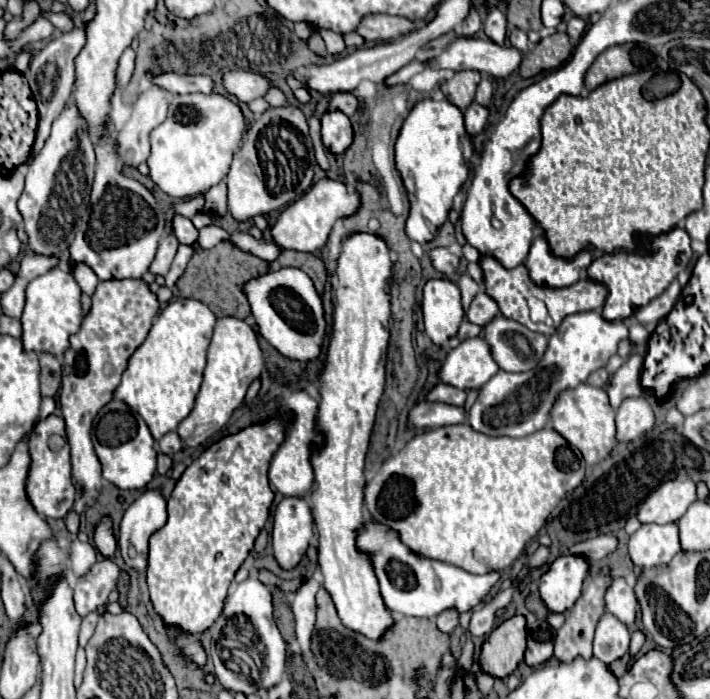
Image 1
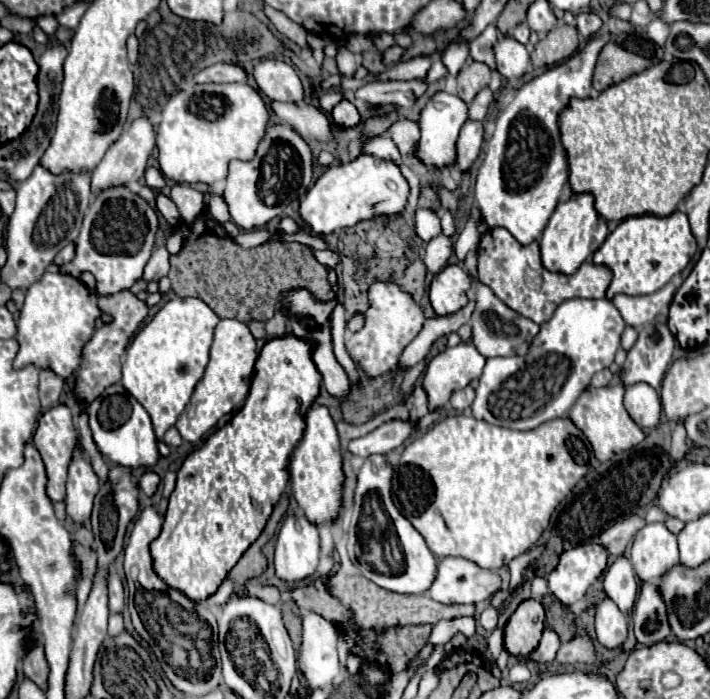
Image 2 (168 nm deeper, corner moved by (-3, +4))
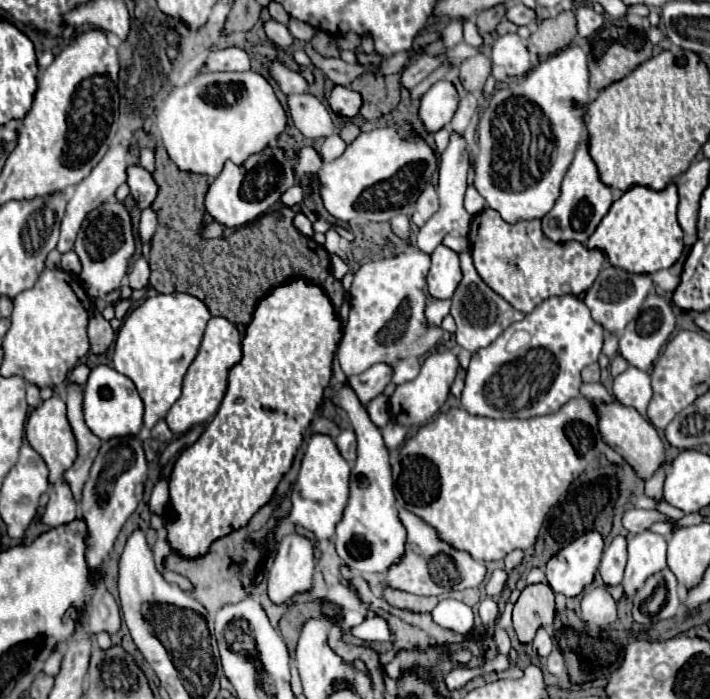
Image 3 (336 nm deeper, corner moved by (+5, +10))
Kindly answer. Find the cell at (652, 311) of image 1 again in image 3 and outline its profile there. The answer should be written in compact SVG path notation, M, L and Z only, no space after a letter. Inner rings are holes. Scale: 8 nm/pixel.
M609 262L603 264L601 274L597 276L597 282L585 292L583 302L589 306L593 320L611 334L621 334L621 330L637 316L637 310L641 308L647 294L655 288L653 278L649 274L629 274L625 270L617 270L615 266L609 266Z

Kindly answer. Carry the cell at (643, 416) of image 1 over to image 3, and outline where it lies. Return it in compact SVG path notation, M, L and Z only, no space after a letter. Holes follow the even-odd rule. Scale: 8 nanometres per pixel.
M629 366L613 382L613 396L623 406L633 406L641 416L645 416L647 404L651 400L651 380L649 374Z

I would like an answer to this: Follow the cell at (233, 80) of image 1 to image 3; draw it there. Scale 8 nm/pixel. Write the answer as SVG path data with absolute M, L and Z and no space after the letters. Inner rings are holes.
M273 62L271 68L269 68L269 72L271 72L271 76L279 82L281 90L283 90L285 94L305 94L307 88L309 88L307 80L305 80L299 72L293 72L293 70L285 68L285 66L279 64L279 62Z

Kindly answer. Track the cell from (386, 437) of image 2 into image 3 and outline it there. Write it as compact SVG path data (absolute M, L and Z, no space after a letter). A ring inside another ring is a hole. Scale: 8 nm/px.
M351 428L343 430L343 432L339 434L339 438L337 438L335 444L337 444L341 456L353 466L353 462L357 460L357 438L355 438L353 430L351 430Z

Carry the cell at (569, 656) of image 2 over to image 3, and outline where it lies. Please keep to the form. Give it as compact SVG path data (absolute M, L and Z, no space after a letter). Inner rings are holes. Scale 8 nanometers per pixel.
M557 648L547 656L545 668L547 668L547 672L551 672L553 676L559 676L559 674L565 672L565 662L563 662L563 656L561 656L561 652L559 652Z

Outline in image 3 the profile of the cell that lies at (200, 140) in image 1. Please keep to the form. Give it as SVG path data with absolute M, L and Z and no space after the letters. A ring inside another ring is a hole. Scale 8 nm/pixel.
M201 72L181 88L173 88L157 114L157 128L169 158L187 172L217 176L227 160L243 164L251 154L259 154L287 126L287 114L275 94L273 84L259 72Z

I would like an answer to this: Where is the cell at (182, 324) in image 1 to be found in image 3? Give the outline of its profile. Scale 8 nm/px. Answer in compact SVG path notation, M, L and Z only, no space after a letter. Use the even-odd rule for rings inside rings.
M183 292L157 294L137 306L123 322L113 352L113 368L133 380L145 404L143 424L153 428L181 396L181 384L187 368L197 356L205 326L211 314L207 306Z

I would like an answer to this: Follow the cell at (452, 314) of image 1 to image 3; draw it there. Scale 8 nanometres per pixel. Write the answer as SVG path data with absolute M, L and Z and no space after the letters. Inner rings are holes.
M439 244L437 250L431 254L431 270L427 276L429 294L439 300L451 298L459 282L461 282L461 268L457 252Z

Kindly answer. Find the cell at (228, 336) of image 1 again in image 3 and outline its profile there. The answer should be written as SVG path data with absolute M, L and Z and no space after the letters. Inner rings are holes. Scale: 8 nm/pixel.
M211 318L205 328L205 336L203 336L199 354L185 374L183 394L167 412L165 422L171 428L171 432L175 432L175 434L187 432L193 426L209 422L209 418L215 416L215 412L225 396L225 390L227 390L229 368L233 368L239 360L241 360L241 334L239 334L239 330L225 318Z

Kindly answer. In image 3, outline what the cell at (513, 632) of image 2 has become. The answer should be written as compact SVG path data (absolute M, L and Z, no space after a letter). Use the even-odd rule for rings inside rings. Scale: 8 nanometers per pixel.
M529 584L513 608L513 626L519 642L527 644L541 626L555 620L555 592L549 584Z

